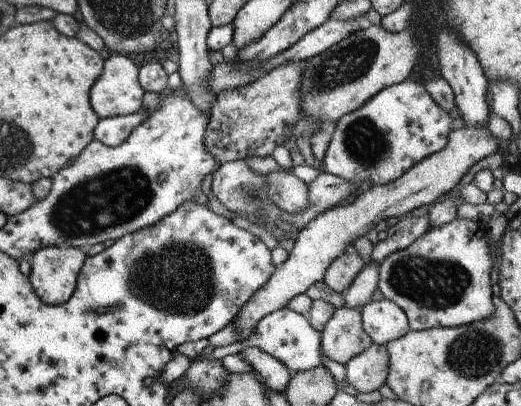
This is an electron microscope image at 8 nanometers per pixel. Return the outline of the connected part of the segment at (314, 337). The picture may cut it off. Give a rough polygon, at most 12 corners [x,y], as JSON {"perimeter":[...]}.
{"perimeter":[[287,307],[260,319],[246,340],[214,347],[220,360],[257,347],[291,375],[315,366],[320,333]]}

